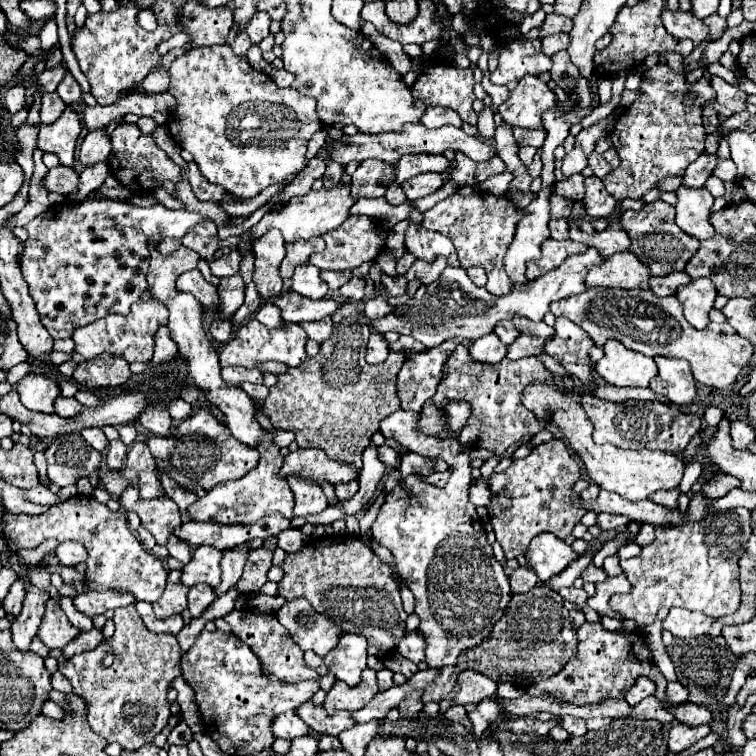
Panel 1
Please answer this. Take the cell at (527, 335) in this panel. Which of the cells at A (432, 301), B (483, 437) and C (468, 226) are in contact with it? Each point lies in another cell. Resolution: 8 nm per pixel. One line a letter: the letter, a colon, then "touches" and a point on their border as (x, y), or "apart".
A: touches (527, 319)
B: touches (521, 357)
C: apart

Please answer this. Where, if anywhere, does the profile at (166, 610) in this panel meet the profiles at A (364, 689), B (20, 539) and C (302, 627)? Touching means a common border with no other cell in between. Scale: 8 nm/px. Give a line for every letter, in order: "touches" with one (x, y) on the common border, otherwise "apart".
A: apart
B: touches (164, 588)
C: apart

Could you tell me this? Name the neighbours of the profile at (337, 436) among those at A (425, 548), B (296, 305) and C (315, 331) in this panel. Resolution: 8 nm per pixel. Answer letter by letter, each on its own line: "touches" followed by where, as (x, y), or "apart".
A: touches (387, 416)
B: touches (335, 311)
C: touches (331, 331)

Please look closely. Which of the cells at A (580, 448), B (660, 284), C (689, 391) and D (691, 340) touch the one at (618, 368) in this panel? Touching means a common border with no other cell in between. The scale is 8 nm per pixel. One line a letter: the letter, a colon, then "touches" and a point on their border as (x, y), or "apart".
A: apart
B: apart
C: touches (657, 373)
D: touches (628, 348)

